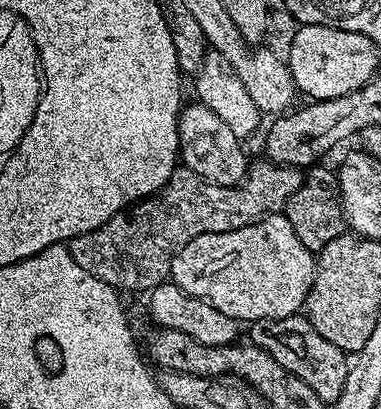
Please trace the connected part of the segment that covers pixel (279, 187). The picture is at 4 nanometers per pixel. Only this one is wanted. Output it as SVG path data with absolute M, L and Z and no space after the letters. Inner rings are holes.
M262 159L259 165L251 164L249 166L247 175L240 184L213 185L190 169L179 167L175 169L161 191L112 215L112 219L108 219L108 223L96 227L96 231L76 235L69 241L68 248L72 259L76 259L76 263L80 263L80 267L84 267L84 271L88 271L88 275L96 275L96 279L108 283L114 289L149 291L157 285L167 284L171 280L172 259L192 239L205 233L236 231L240 227L255 225L257 221L270 216L271 213L282 213L288 199L292 199L292 195L296 195L296 187L302 185L303 176L301 168L275 165L269 159Z

